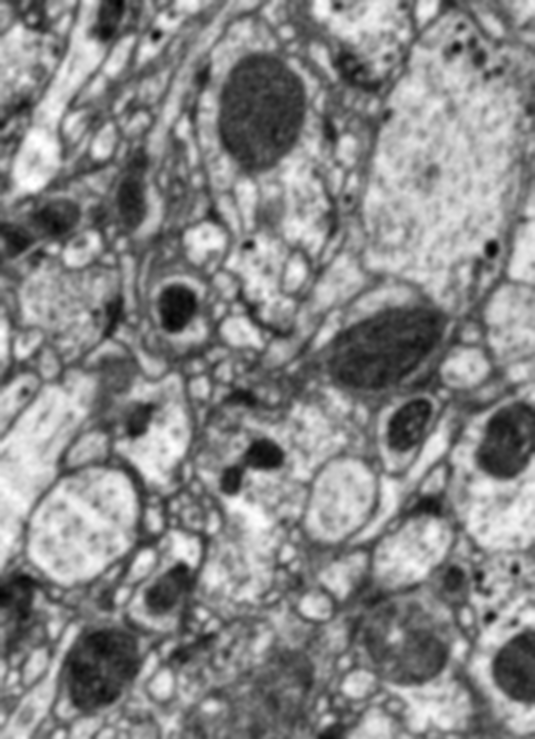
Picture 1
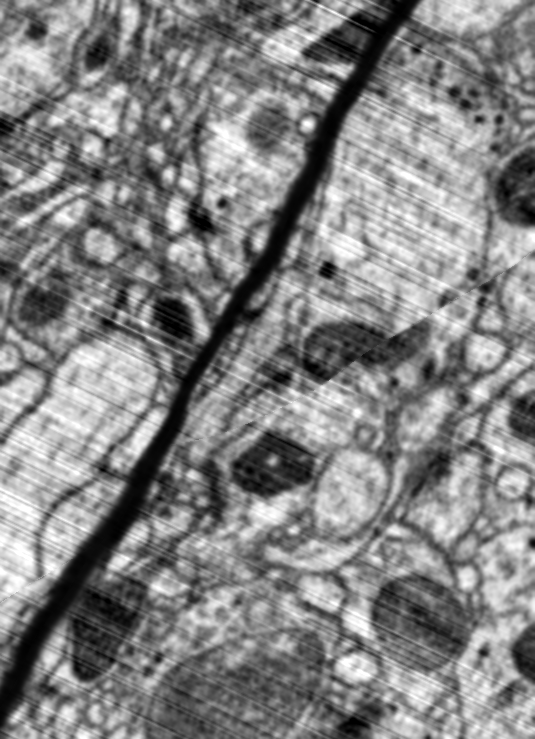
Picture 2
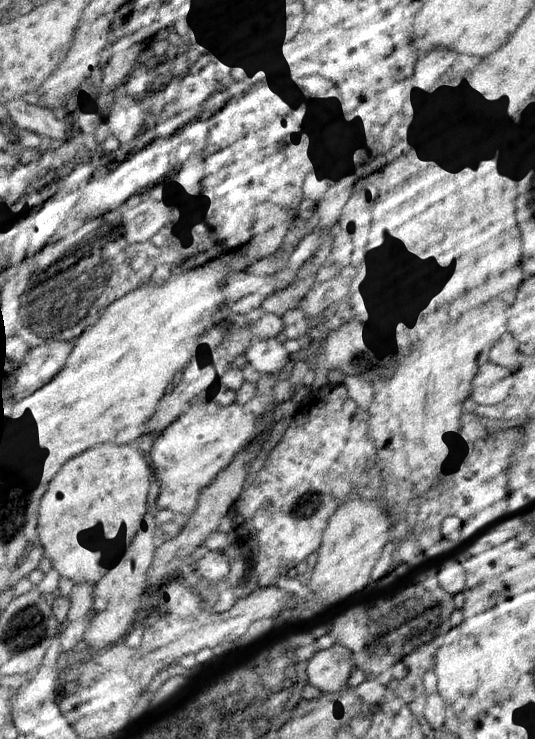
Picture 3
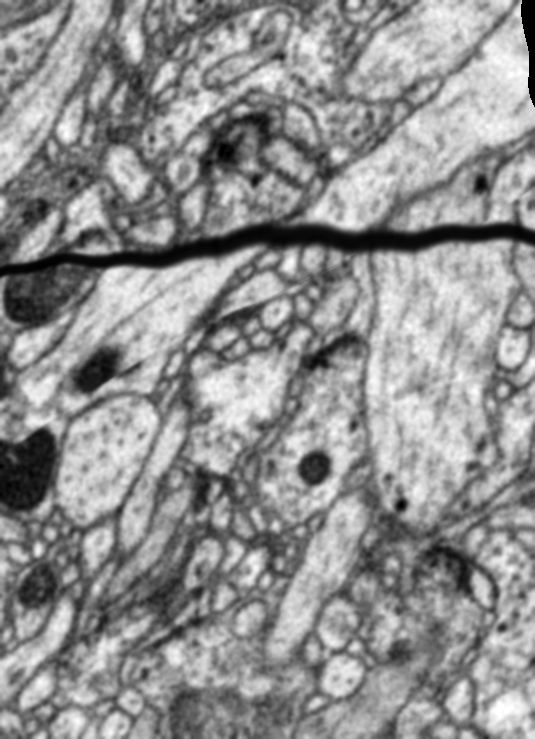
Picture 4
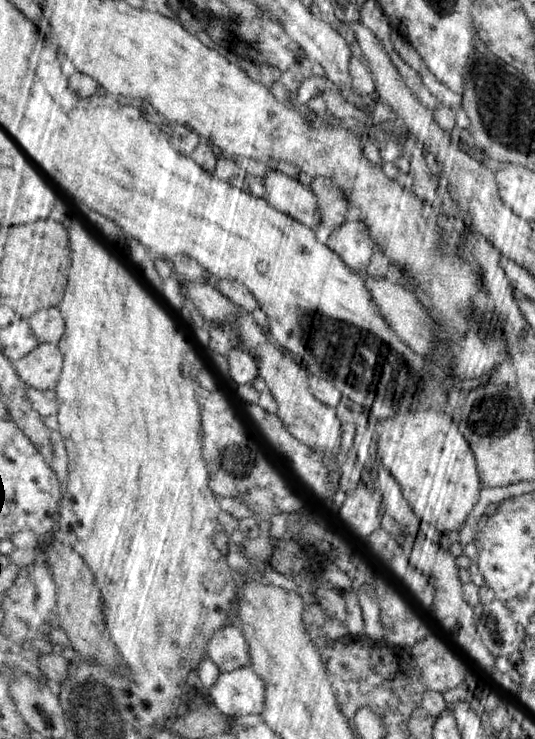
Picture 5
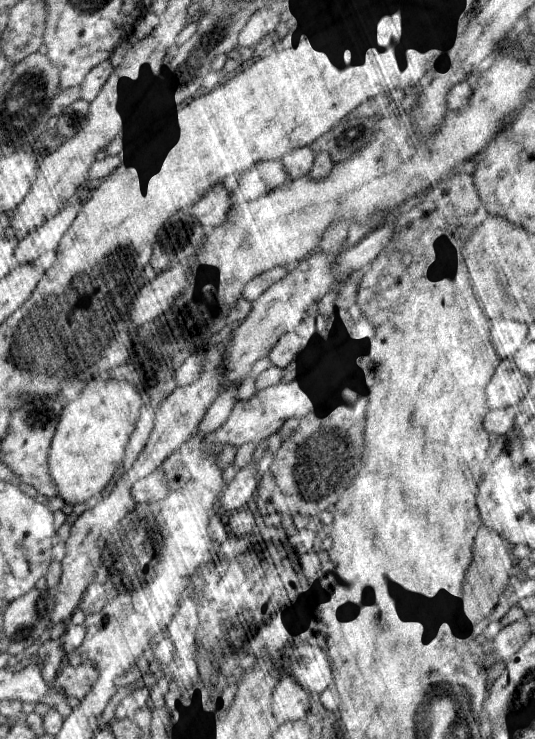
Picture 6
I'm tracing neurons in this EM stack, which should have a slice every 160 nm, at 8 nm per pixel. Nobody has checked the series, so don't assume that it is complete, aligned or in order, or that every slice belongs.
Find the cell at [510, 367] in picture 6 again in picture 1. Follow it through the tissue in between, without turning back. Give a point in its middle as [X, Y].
[464, 367]

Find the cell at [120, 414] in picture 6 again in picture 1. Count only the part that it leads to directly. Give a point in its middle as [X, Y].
[91, 518]

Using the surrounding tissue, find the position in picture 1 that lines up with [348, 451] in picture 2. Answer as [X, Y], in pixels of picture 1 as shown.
[339, 468]

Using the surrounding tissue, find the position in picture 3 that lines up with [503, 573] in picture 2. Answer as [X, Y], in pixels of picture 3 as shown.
[484, 573]

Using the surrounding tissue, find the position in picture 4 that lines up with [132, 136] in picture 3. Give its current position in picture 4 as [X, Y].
[115, 158]

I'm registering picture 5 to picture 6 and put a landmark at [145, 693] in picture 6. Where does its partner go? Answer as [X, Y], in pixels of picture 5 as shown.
[406, 678]

